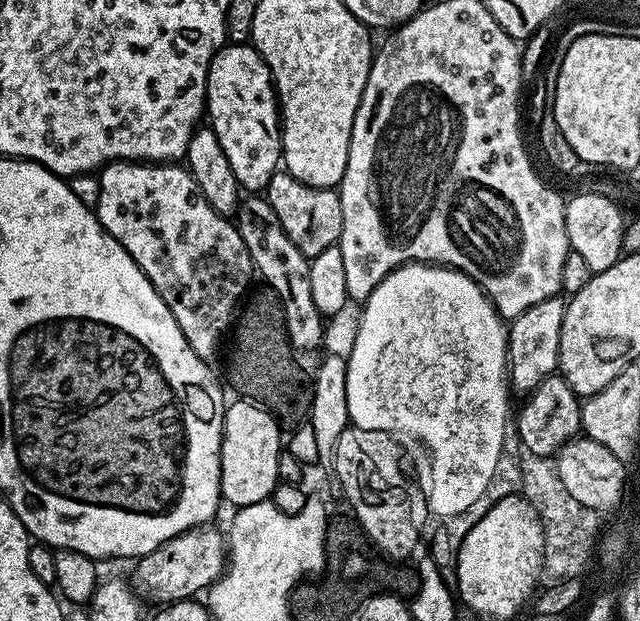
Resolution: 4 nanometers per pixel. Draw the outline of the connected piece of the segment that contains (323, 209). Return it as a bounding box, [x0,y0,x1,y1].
[266,170,342,258]

